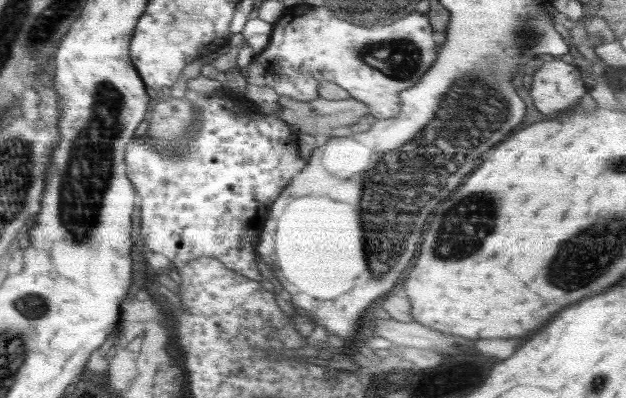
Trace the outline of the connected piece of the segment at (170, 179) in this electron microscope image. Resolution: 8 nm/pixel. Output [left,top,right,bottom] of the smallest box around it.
[125,88,306,281]

